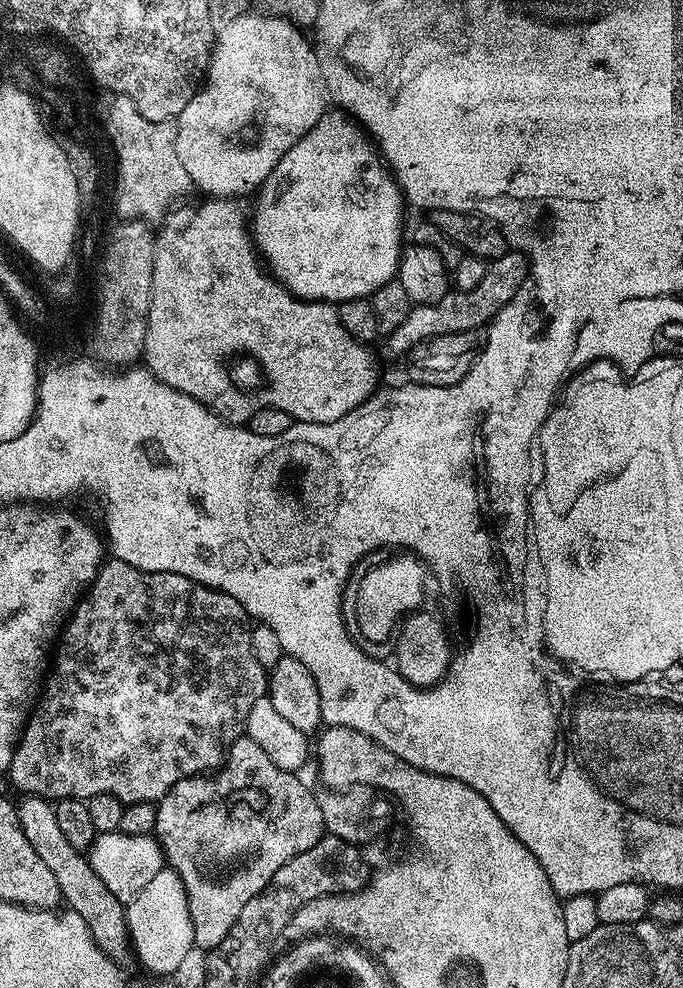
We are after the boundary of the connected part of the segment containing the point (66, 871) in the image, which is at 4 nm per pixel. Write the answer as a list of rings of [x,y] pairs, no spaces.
[[[31,794],[25,795],[21,800],[23,801],[17,803],[20,828],[26,835],[26,840],[30,842],[30,846],[37,851],[38,858],[46,862],[54,878],[58,878],[63,903],[71,911],[79,914],[82,922],[86,922],[86,926],[90,926],[96,945],[111,960],[124,962],[124,959],[130,956],[130,937],[125,905],[121,904],[118,898],[114,898],[110,890],[106,890],[106,882],[102,882],[102,878],[94,874],[85,853],[81,849],[70,846],[70,842],[66,842],[66,834],[62,834],[62,829],[58,826],[58,814],[53,801]]]

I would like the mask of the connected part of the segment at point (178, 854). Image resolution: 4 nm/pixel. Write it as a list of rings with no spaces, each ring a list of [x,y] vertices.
[[[241,734],[228,748],[228,755],[225,756],[219,771],[215,774],[185,776],[156,804],[156,830],[154,835],[160,842],[161,850],[164,851],[167,867],[171,868],[173,872],[177,872],[186,886],[190,920],[194,926],[194,945],[197,949],[207,950],[218,946],[218,942],[222,942],[222,938],[226,938],[226,934],[230,934],[230,926],[234,926],[234,922],[238,922],[238,914],[242,914],[242,906],[246,906],[246,902],[250,902],[250,898],[259,894],[272,881],[274,874],[278,874],[280,867],[286,862],[290,862],[290,858],[302,854],[302,850],[310,850],[310,846],[314,846],[319,842],[320,837],[325,835],[324,815],[320,809],[317,793],[315,791],[312,793],[299,780],[300,778],[295,772],[278,770],[278,766],[274,766],[274,762],[270,762],[269,756],[264,753],[262,746],[258,746],[258,742],[254,742],[246,734]]]

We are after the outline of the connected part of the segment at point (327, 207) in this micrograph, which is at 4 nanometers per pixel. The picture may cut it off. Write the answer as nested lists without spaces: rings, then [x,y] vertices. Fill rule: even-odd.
[[[331,118],[319,120],[319,122],[281,158],[278,162],[278,166],[274,166],[274,170],[268,175],[266,182],[259,188],[258,195],[255,197],[255,199],[257,198],[256,213],[253,211],[250,216],[250,235],[252,237],[252,243],[256,245],[257,253],[262,257],[267,271],[271,273],[274,279],[278,281],[287,292],[292,292],[301,300],[327,302],[337,306],[344,304],[347,300],[371,298],[382,286],[386,286],[386,282],[397,279],[402,249],[400,239],[406,236],[406,228],[404,232],[404,208],[406,209],[406,201],[400,189],[396,187],[393,177],[389,175],[379,163],[376,165],[375,162],[372,161],[373,149],[371,147],[369,147],[370,149],[367,148],[364,142],[365,137],[363,135],[360,137],[359,134],[351,128],[353,125],[349,123],[347,119],[344,120],[331,120]]]

